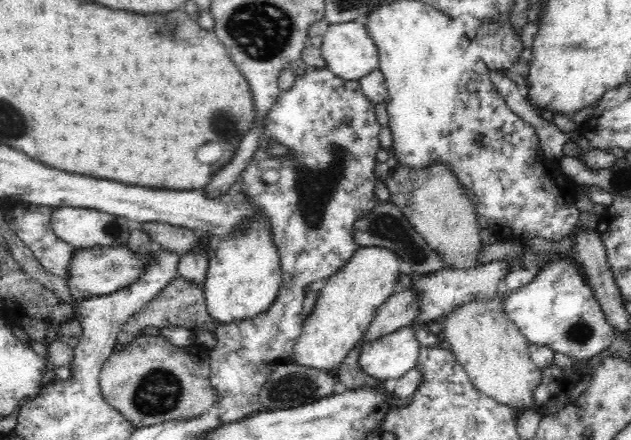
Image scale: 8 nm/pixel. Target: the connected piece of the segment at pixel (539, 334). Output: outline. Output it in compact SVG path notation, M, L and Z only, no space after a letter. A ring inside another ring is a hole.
M565 259L552 260L547 267L536 271L532 282L510 292L501 306L528 342L546 345L574 360L586 362L600 355L615 339L615 330L607 322L581 269L577 263Z

